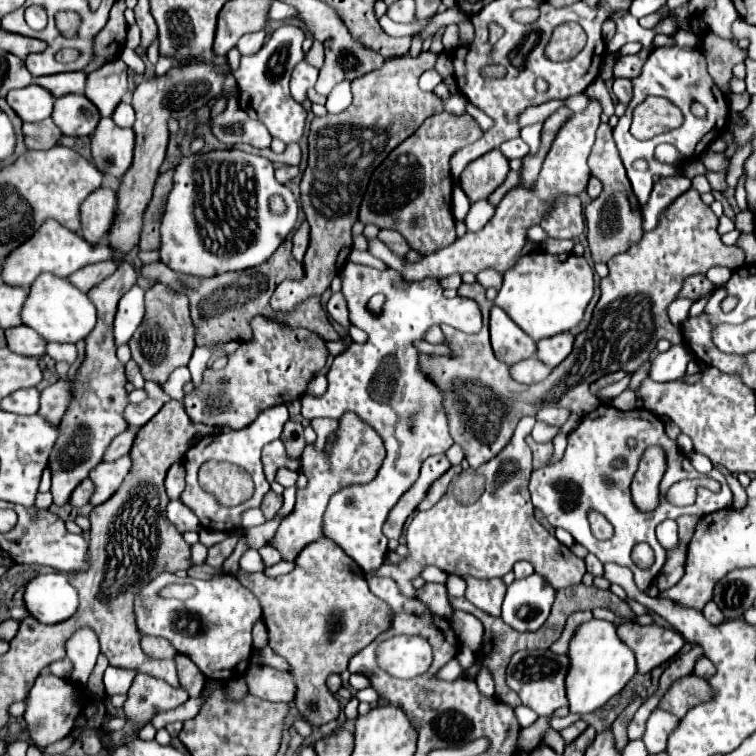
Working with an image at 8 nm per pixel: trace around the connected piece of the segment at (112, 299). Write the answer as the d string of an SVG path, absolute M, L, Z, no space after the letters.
M120 263L118 269L108 275L102 283L94 285L88 295L98 309L98 323L94 331L86 337L86 359L78 369L76 379L72 381L72 403L62 419L60 435L54 443L50 455L50 471L52 471L52 495L54 505L62 507L68 503L72 491L90 475L90 471L102 463L104 453L110 441L122 433L128 425L122 419L122 411L126 403L126 375L124 365L116 359L114 337L112 337L112 321L116 315L116 305L120 295L124 295L136 283L136 269L130 263Z

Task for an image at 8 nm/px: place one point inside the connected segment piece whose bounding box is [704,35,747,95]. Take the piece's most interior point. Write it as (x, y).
(722, 55)

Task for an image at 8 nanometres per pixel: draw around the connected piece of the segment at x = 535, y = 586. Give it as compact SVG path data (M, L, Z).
M532 573L528 579L516 579L508 587L502 603L502 619L516 631L536 631L548 619L552 603L554 603L554 589L540 575Z

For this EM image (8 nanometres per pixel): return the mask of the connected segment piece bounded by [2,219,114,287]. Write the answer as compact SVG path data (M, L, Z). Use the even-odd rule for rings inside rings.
M48 219L26 243L22 243L22 247L18 247L18 251L14 251L14 255L10 255L10 259L4 261L2 279L8 285L30 287L40 273L54 273L58 277L68 277L74 271L78 271L80 267L98 263L104 259L112 259L112 255L114 255L114 251L108 243L92 245L82 235L72 233L66 227L62 227L58 221Z

